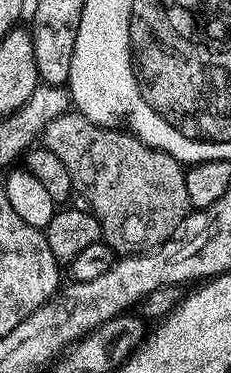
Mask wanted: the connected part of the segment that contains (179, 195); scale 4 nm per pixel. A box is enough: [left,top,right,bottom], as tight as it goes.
[40,111,192,255]

